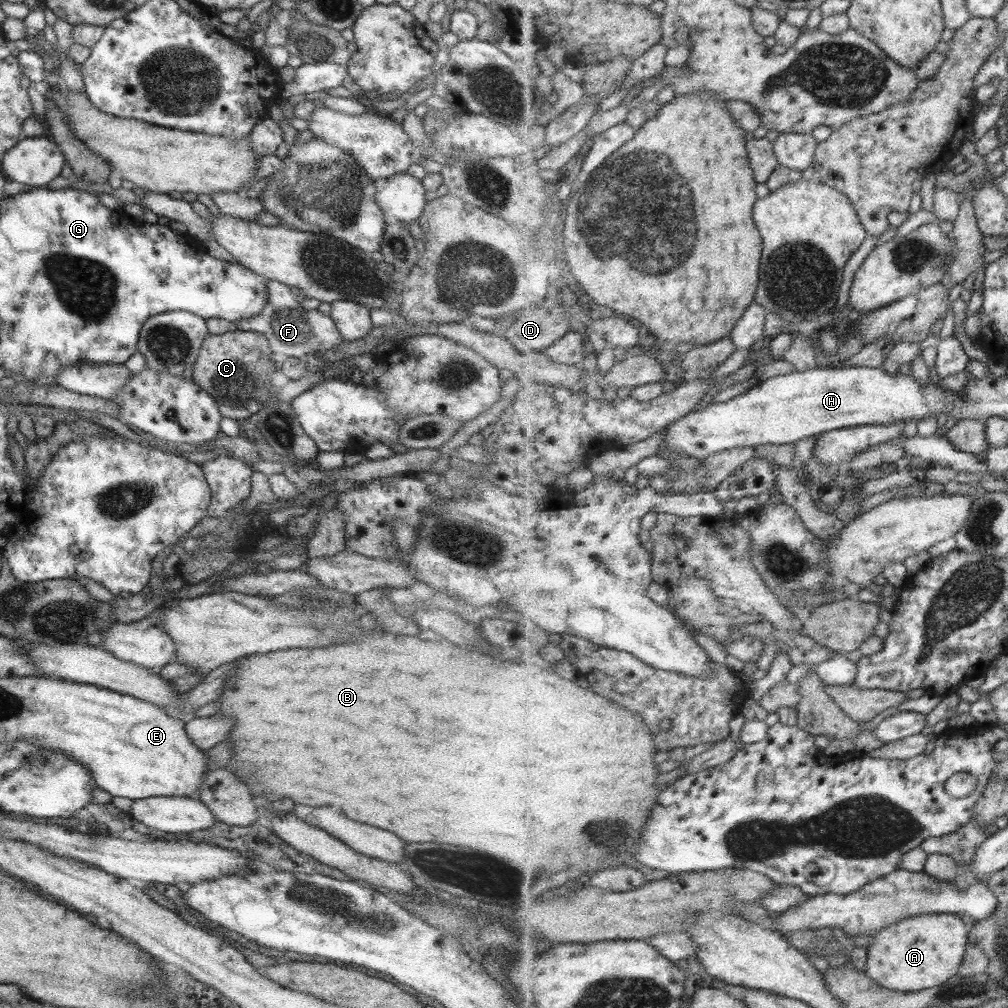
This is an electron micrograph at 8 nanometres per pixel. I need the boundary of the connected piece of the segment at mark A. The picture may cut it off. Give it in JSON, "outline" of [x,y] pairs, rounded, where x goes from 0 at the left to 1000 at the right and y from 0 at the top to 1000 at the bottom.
{"outline":[[[945,906],[905,909],[866,929],[858,964],[874,978],[894,984],[928,980],[947,970],[961,938],[959,917]]]}

